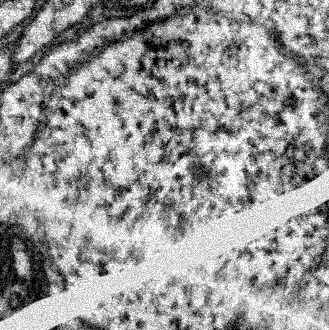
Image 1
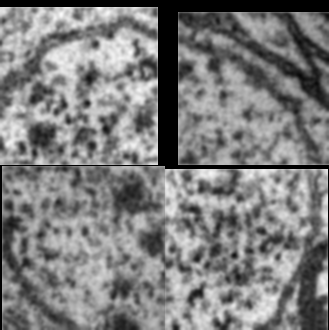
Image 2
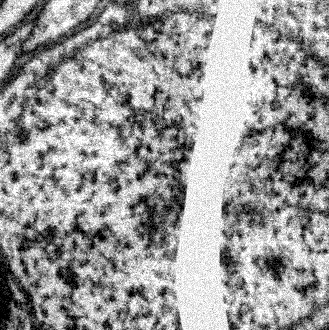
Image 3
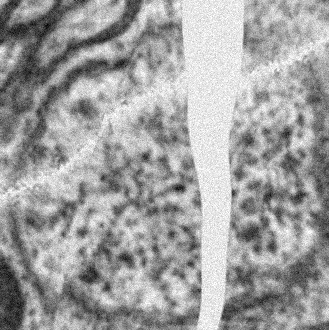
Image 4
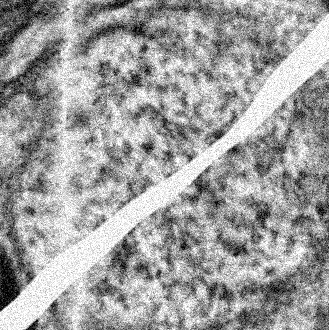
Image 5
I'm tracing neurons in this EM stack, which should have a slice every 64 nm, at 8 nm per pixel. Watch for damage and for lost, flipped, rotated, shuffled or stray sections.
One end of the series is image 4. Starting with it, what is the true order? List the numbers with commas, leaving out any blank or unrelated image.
4, 5, 1, 2, 3

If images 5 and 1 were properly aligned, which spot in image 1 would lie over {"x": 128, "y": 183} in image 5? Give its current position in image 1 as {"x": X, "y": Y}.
{"x": 142, "y": 194}

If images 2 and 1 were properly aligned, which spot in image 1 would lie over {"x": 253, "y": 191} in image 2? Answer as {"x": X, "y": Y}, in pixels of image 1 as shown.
{"x": 78, "y": 179}

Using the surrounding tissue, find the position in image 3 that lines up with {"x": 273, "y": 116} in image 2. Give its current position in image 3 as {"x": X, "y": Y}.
{"x": 53, "y": 104}

